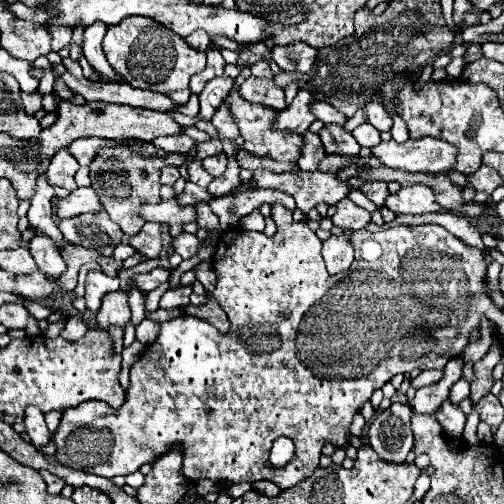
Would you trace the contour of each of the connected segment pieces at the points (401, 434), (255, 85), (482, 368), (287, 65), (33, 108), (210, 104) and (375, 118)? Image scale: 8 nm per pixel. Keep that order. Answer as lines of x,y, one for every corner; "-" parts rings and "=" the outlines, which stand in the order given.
392,403
370,423
368,441
382,459
392,463
402,463
406,459
414,443
410,429
412,413
408,403
=
258,61
250,67
250,77
240,85
240,95
250,103
260,103
276,111
286,107
284,89
274,85
274,73
268,61
=
490,347
488,355
478,363
474,363
474,381
472,381
472,395
470,395
472,403
476,403
486,393
490,393
490,387
494,383
492,369
500,361
500,355
502,355
502,347
=
294,43
286,47
272,47
272,61
284,71
308,73
316,59
316,49
306,43
=
20,91
20,99
22,99
24,111
28,115
34,115
38,109
42,109
42,95
38,91
34,91
34,93
22,93
=
228,75
210,79
204,87
204,91
200,93
200,117
204,121
210,121
214,117
214,113
218,111
218,107
224,103
226,95
230,93
234,85
234,79
=
370,99
366,103
366,115
368,121
378,129
378,131
390,131
392,129
392,119
388,117
384,105
378,99

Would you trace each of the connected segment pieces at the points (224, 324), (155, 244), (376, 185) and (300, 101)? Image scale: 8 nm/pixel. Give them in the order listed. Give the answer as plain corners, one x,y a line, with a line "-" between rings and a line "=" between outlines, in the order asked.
210,295
210,299
208,299
208,303
204,303
202,307
188,305
184,311
186,311
188,315
194,315
194,317
198,317
198,319
204,319
204,321
212,323
220,333
230,329
230,323
228,323
228,319
226,319
226,313
222,311
222,307
218,305
218,301
216,301
212,295
=
146,223
142,231
130,239
130,245
146,257
156,257
156,253
162,251
162,227
164,225
158,223
=
366,181
366,183
360,185
360,191
362,191
370,201
374,201
378,209
384,207
384,199
390,195
384,181
=
300,89
298,95
294,97
292,105
276,115
276,119
272,121
272,127
282,131
282,133
292,131
292,133
302,135
316,121
316,117
310,113
310,103
312,101
314,99
312,99
310,91

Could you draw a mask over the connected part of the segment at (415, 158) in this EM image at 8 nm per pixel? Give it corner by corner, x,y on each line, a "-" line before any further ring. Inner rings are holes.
432,137
408,139
404,143
396,143
394,139
382,141
372,147
372,153
384,165
410,173
450,171
452,163
456,163
456,147

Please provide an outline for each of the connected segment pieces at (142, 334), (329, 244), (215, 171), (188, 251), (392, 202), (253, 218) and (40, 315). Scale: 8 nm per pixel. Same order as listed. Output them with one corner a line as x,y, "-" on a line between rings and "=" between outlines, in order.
144,319
138,327
136,327
136,339
144,345
152,345
156,341
160,333
160,323
152,321
152,319
=
332,235
322,243
322,257
330,273
340,273
352,265
354,249
344,235
=
218,153
214,157
206,157
202,161
204,169
212,175
212,177
220,177
224,171
226,171
226,165
228,165
228,157
224,153
=
180,233
176,239
174,239
174,249
176,253
182,255
182,259
190,259
198,253
198,247
200,247
200,241
196,235
192,233
=
422,183
408,185
408,187
402,187
398,193
392,193
386,199
386,207
394,213
414,213
414,215
432,213
432,211
442,209
436,203
436,197
432,195
432,189
422,187
=
257,209
243,217
239,224
242,229
263,232
265,228
265,218
=
25,300
23,305
37,321
47,319
48,316
53,313
53,308
44,305
39,301

